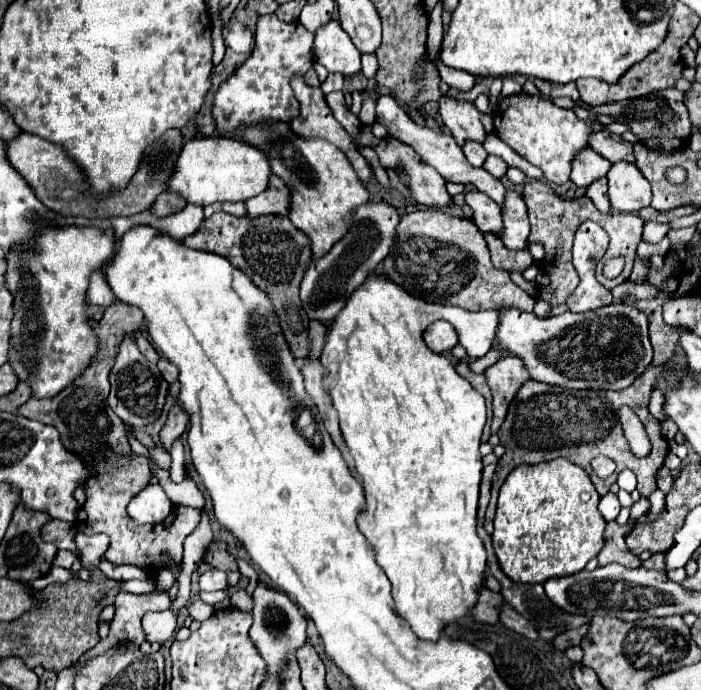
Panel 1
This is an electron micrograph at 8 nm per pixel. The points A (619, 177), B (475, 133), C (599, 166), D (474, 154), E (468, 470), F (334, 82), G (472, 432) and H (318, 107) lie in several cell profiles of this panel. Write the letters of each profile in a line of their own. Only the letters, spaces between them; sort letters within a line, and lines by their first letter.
A
B
C
D
E G
F
H

